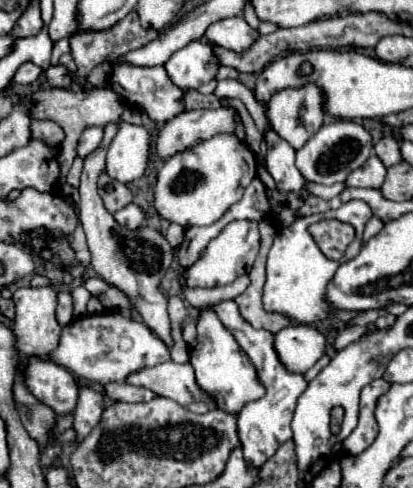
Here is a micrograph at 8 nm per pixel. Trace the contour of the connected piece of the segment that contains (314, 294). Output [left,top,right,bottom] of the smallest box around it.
[263,200,373,324]

